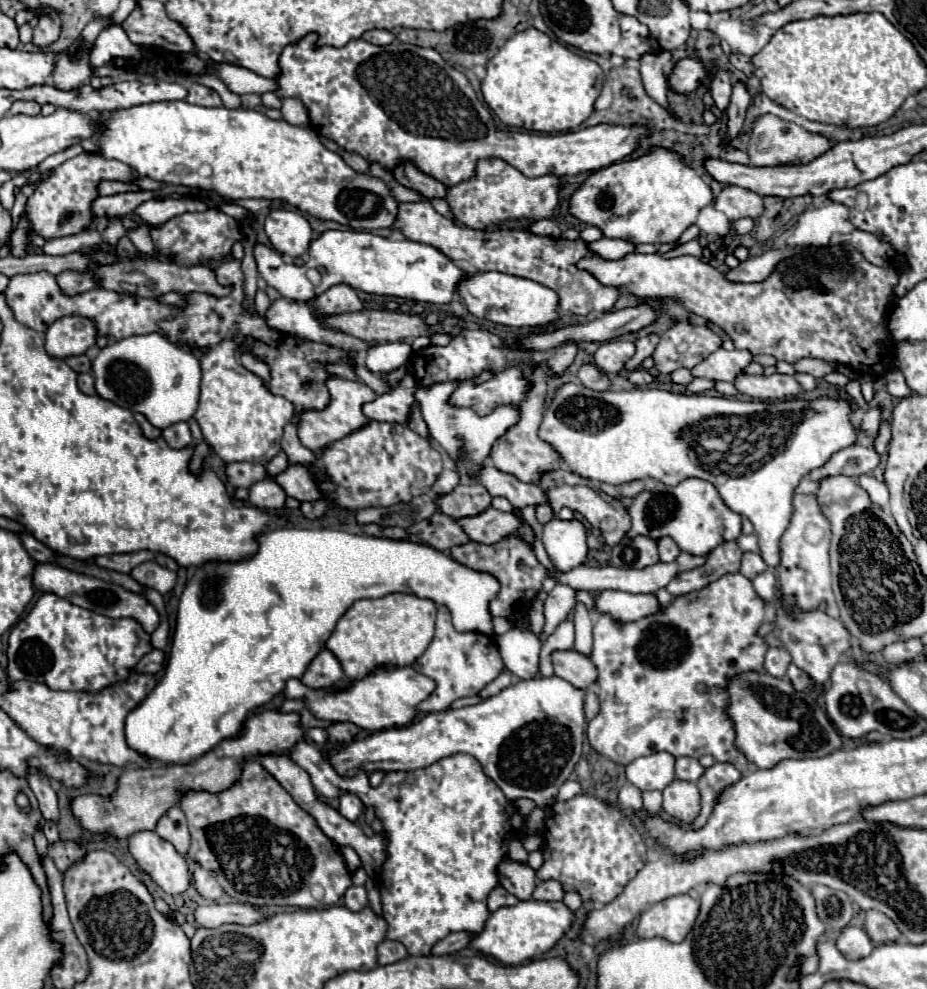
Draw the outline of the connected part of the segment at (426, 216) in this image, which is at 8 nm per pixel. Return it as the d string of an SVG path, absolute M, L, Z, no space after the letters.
M429 200L413 202L413 204L401 202L395 226L409 240L429 244L451 260L467 260L481 272L497 270L505 274L519 274L523 278L529 278L533 282L539 282L555 290L559 296L561 312L573 312L579 316L587 316L593 312L603 314L603 312L609 312L621 296L619 288L607 288L605 284L599 284L599 280L595 280L591 272L583 272L577 268L577 262L583 256L595 256L595 252L591 252L583 240L557 240L555 242L549 236L537 236L527 230L517 230L517 228L511 228L511 230L501 228L493 232L473 230L435 212Z

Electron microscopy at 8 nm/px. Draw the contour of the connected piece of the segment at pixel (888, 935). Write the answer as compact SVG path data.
M869 910L867 918L865 918L865 930L869 934L869 938L875 944L885 944L885 942L901 942L903 936L899 932L899 928L895 926L895 922L891 918L887 918L885 914L877 912L877 910Z

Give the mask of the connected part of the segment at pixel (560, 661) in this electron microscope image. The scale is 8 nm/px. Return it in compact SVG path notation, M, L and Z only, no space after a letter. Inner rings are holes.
M575 650L555 652L553 666L555 666L555 676L567 680L579 690L587 690L595 684L595 664L591 664L589 656L583 656Z

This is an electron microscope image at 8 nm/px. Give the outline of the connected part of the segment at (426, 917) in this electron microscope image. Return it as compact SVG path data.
M299 742L299 744L289 752L289 756L291 756L291 760L295 760L303 770L309 772L317 796L325 796L323 788L343 788L343 794L347 794L347 792L357 794L357 796L363 800L363 804L369 806L369 808L373 808L373 810L375 810L375 816L381 820L381 824L383 824L383 834L385 834L385 838L387 838L389 844L387 844L387 858L385 858L383 866L379 868L379 892L381 892L381 900L383 900L383 918L385 918L387 924L389 924L389 930L387 930L387 938L389 938L389 940L399 940L399 942L407 948L409 956L429 956L429 954L431 954L431 948L433 948L439 940L443 940L443 936L449 936L451 932L481 932L481 930L485 928L485 922L487 922L489 916L491 916L491 912L489 912L489 908L487 908L487 896L489 896L491 888L497 888L497 886L499 886L497 868L499 868L499 864L507 858L507 854L509 854L509 844L511 844L515 838L519 838L521 828L525 828L525 816L517 812L515 804L513 804L511 800L507 800L507 798L503 796L503 792L499 790L499 786L483 772L479 760L475 760L473 756L467 756L467 754L447 756L447 758L443 758L443 760L431 764L429 768L421 768L421 770L415 770L415 772L389 772L389 774L383 778L381 786L371 788L371 786L369 786L369 778L367 778L365 772L359 772L359 774L353 776L353 778L341 778L339 774L335 774L335 770L329 766L329 762L323 758L323 754L321 754L317 748L313 748L309 742Z

